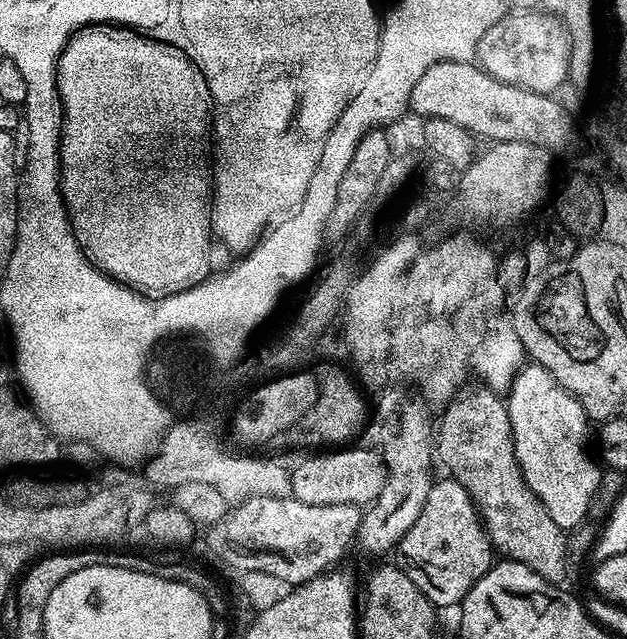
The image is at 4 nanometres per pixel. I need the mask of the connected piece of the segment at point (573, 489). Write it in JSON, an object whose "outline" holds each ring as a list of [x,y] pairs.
{"outline":[[[527,363],[514,379],[508,389],[508,407],[510,409],[510,421],[512,422],[512,434],[514,435],[514,449],[516,458],[520,462],[520,470],[524,482],[544,502],[544,510],[552,514],[552,522],[564,530],[571,530],[590,512],[590,503],[602,484],[602,472],[599,461],[590,453],[592,448],[592,421],[582,409],[582,403],[576,399],[548,370],[544,370],[538,364]]]}

